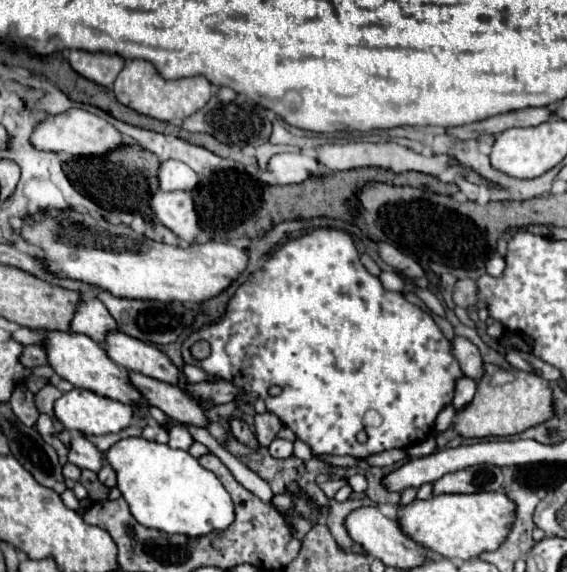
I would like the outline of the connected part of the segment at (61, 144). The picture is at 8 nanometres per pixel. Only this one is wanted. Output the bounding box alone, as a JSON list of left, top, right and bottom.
[31,109,127,155]

